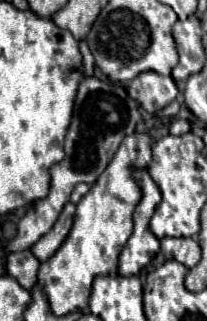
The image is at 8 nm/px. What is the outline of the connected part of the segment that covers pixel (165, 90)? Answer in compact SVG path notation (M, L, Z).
M144 71L138 79L128 83L128 93L142 105L142 109L148 113L158 113L176 99L178 89L172 77L158 75L156 71Z

